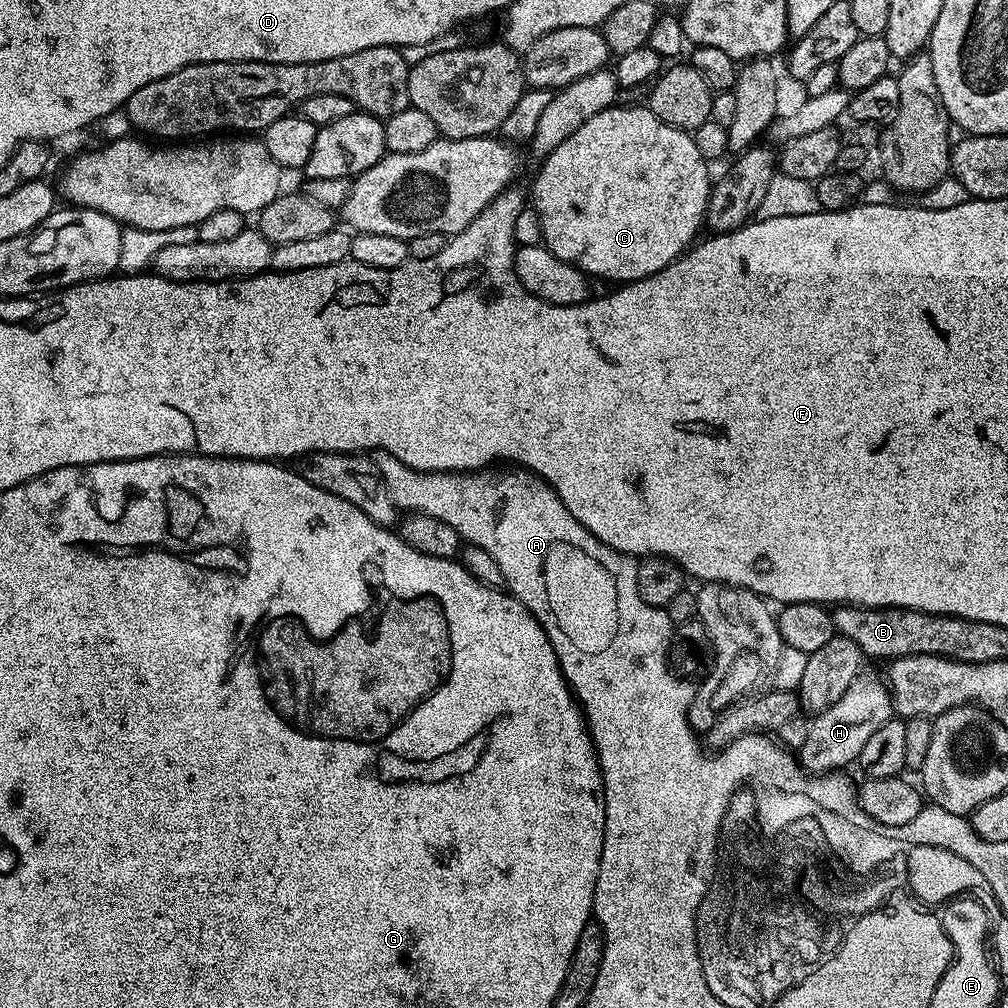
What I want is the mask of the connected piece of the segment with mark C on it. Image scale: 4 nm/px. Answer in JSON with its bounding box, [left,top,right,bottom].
[530,106,714,282]

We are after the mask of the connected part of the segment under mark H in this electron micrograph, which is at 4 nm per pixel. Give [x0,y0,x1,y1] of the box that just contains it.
[798,674,893,774]

